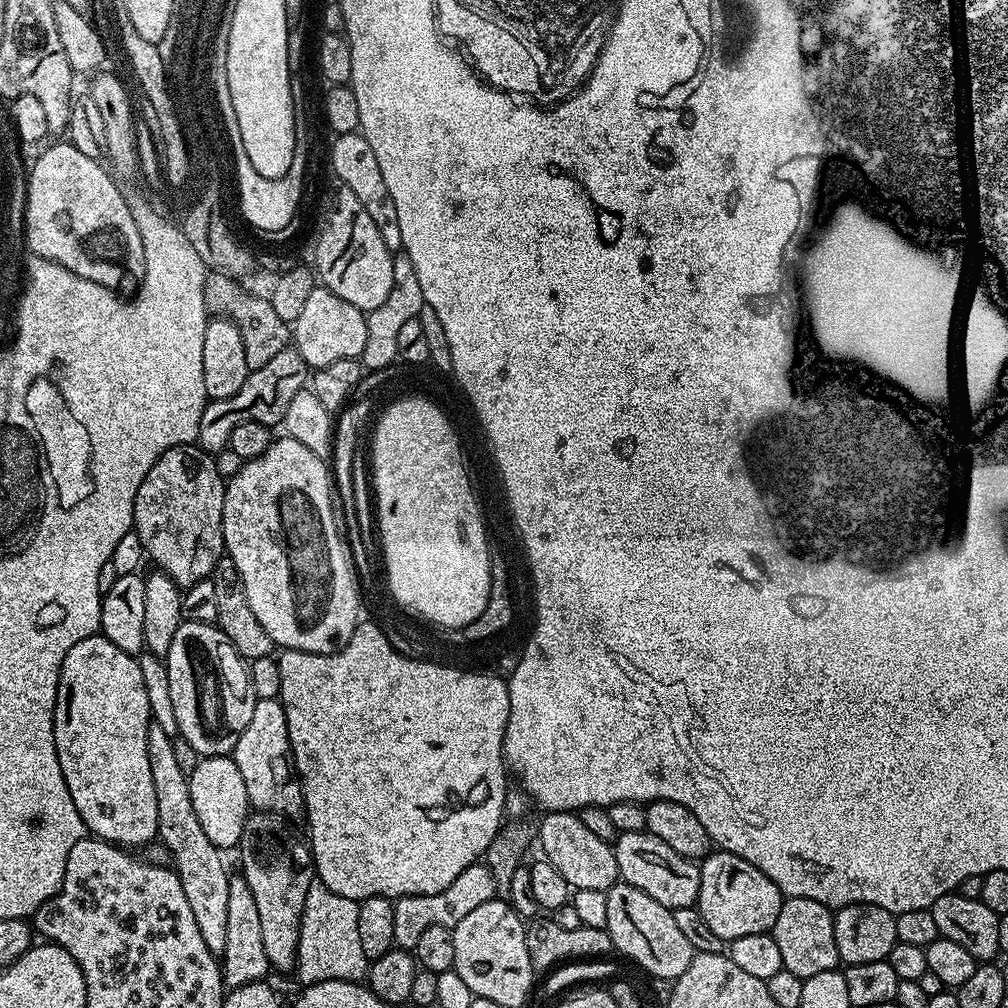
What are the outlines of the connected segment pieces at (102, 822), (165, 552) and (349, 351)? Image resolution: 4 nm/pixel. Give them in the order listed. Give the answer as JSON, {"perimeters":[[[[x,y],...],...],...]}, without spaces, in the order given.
{"perimeters":[[[[102,634],[82,638],[78,646],[70,649],[58,678],[54,746],[58,750],[58,766],[62,766],[62,778],[66,778],[66,786],[70,786],[70,798],[74,798],[85,829],[93,837],[117,846],[148,844],[157,839],[160,831],[158,798],[154,794],[154,777],[150,774],[150,750],[146,750],[148,727],[153,722],[137,657],[118,650],[118,646]]],[[[183,444],[166,450],[166,454],[150,466],[150,474],[142,478],[142,486],[138,486],[132,515],[134,531],[138,538],[142,538],[147,559],[153,560],[155,567],[168,575],[181,590],[199,580],[209,579],[214,566],[225,555],[222,530],[225,487],[226,480],[216,469],[215,459],[196,444]]],[[[317,286],[312,289],[308,301],[298,313],[295,324],[290,328],[290,340],[298,354],[306,361],[309,369],[315,370],[330,366],[330,362],[355,360],[362,354],[362,346],[366,346],[367,315],[358,310],[358,306],[350,306],[338,294],[329,288]]]]}

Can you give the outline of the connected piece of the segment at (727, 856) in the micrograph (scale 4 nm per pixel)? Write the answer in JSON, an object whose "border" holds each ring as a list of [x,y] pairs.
{"border":[[[719,850],[705,856],[699,865],[700,885],[695,907],[700,909],[702,918],[706,918],[706,926],[710,926],[720,940],[731,942],[749,934],[771,933],[785,897],[758,866],[750,866],[746,858]]]}

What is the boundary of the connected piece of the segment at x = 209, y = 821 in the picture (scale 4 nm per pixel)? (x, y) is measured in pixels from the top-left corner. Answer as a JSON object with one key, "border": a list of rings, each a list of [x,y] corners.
{"border":[[[231,755],[200,758],[194,772],[188,776],[188,785],[194,814],[198,814],[198,822],[202,825],[206,838],[210,838],[210,842],[214,842],[214,846],[221,850],[235,849],[248,821],[250,805],[246,794],[246,781]]]}

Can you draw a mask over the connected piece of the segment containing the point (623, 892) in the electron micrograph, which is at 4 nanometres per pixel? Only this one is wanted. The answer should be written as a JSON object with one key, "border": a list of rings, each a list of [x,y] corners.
{"border":[[[623,882],[616,883],[607,893],[606,930],[612,939],[613,949],[633,960],[638,967],[645,968],[650,975],[675,982],[686,966],[690,966],[694,953],[690,941],[674,922],[673,909],[662,906],[662,902],[654,902],[650,894],[642,894],[642,890]]]}

